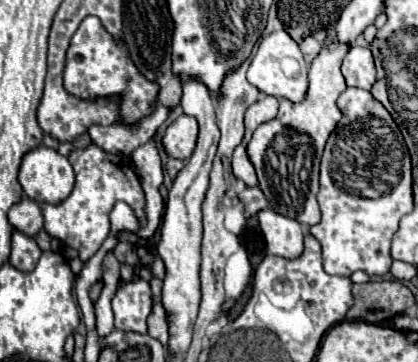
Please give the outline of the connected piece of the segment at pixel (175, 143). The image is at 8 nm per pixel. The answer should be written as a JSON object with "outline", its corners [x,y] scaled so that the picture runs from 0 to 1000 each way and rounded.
{"outline":[[[435,315],[426,331],[416,331],[402,359],[388,376],[388,398],[407,436],[435,436],[450,442],[464,420],[474,381],[474,337],[464,320]]]}

